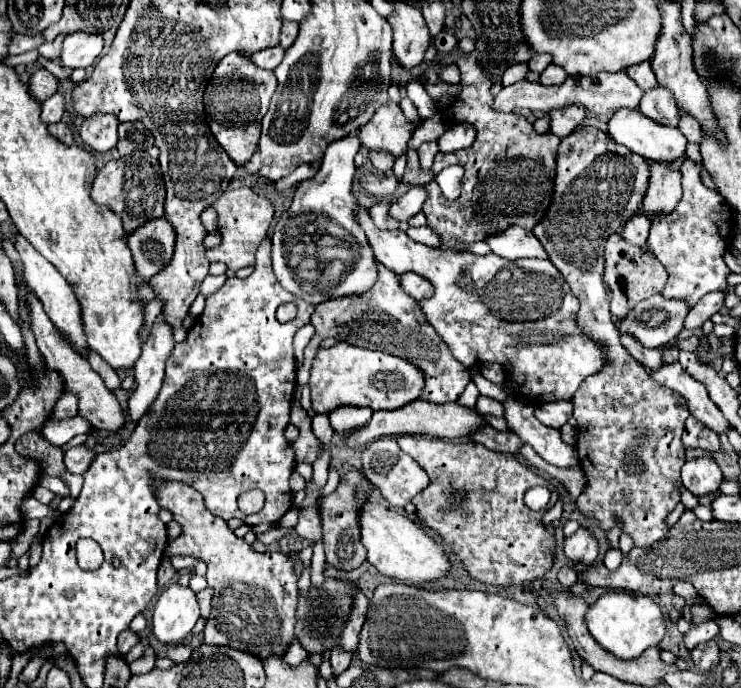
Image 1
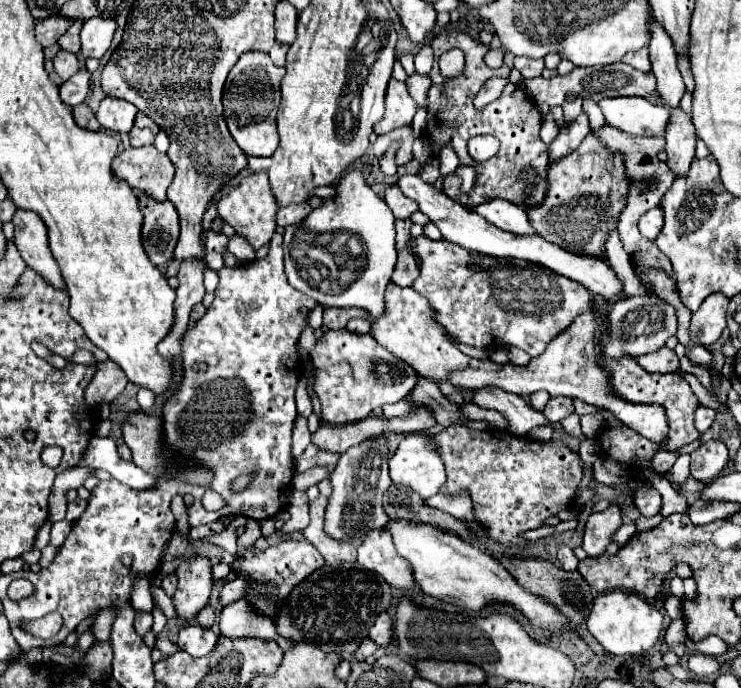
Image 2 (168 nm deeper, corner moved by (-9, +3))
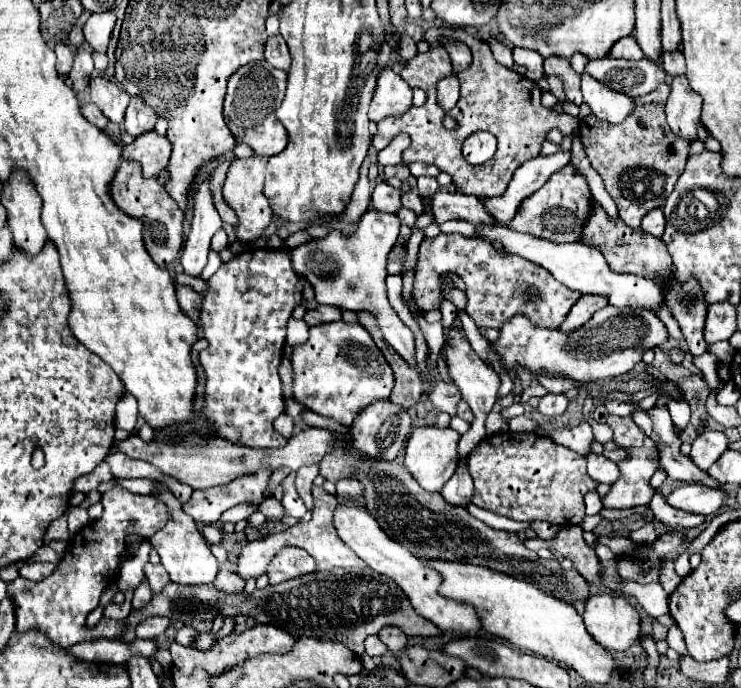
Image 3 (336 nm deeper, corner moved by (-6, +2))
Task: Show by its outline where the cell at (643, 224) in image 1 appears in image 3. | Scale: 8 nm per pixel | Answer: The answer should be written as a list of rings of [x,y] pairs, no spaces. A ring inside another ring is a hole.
[[[662,208],[650,210],[650,212],[642,218],[642,230],[648,232],[648,234],[652,234],[652,236],[662,236],[664,226],[666,226],[666,220],[664,220]]]

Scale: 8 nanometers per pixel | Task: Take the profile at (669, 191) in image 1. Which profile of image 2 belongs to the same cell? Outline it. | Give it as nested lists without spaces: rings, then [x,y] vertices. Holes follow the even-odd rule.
[[[679,107],[671,111],[671,127],[665,135],[665,153],[667,153],[667,167],[675,177],[685,177],[695,155],[695,127],[691,117],[685,115]]]

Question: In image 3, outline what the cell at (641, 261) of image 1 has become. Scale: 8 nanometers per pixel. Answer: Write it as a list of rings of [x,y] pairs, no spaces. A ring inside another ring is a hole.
[[[664,82],[654,92],[634,98],[634,112],[620,124],[596,120],[592,114],[580,120],[580,138],[588,160],[592,168],[602,176],[608,194],[618,206],[620,218],[630,228],[638,228],[646,212],[664,206],[690,156],[690,140],[686,140],[686,148],[682,148],[676,140],[678,136],[666,122],[664,106],[668,94],[670,86]]]

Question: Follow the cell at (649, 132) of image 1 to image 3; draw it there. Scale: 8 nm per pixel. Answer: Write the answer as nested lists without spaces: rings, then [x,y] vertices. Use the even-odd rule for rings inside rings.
[[[582,72],[580,76],[582,76],[584,102],[592,108],[592,112],[600,120],[618,124],[620,120],[630,116],[632,104],[634,104],[634,100],[630,96],[624,96],[620,92],[614,92],[614,90],[606,88],[594,76],[590,76],[588,72]]]

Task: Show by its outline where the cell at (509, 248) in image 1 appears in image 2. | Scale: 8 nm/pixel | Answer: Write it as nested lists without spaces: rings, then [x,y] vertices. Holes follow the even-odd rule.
[[[503,199],[487,201],[479,207],[475,207],[475,213],[485,217],[491,225],[499,227],[501,231],[513,233],[513,235],[537,235],[531,227],[527,213],[523,207],[515,207],[515,203],[507,203]]]

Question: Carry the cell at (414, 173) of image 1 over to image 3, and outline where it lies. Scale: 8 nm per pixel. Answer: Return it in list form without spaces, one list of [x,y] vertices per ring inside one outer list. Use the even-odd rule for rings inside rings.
[[[396,164],[396,166],[386,166],[384,168],[386,178],[398,178],[400,182],[406,182],[410,178],[410,170],[406,164]]]

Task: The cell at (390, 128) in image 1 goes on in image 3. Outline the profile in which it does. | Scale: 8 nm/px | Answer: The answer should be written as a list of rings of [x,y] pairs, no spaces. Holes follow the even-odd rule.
[[[386,66],[376,78],[374,98],[370,102],[368,118],[380,122],[386,116],[400,116],[412,104],[412,88],[390,68]]]

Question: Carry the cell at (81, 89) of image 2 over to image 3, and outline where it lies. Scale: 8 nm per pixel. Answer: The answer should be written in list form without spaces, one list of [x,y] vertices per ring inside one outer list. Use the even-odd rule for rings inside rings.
[[[80,50],[74,58],[74,66],[70,70],[70,78],[74,82],[74,92],[82,92],[86,86],[88,86],[88,80],[90,80],[90,74],[94,70],[94,60],[92,60],[92,54],[86,52],[86,50]]]

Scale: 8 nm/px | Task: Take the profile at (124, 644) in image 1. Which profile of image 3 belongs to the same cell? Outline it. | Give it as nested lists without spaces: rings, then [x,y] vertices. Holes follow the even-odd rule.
[[[142,580],[142,584],[134,590],[134,600],[132,600],[132,604],[134,604],[134,608],[140,608],[140,606],[144,606],[148,600],[152,600],[152,590],[150,590],[148,580]]]

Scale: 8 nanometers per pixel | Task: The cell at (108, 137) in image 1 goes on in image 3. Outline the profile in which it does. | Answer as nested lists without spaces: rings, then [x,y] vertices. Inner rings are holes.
[[[96,76],[90,78],[90,98],[108,116],[110,122],[122,122],[128,106],[128,92],[124,92],[116,82]]]

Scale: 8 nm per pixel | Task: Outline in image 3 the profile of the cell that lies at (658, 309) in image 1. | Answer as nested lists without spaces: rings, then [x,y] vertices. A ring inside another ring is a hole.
[[[606,306],[598,310],[588,324],[572,330],[570,334],[560,332],[560,328],[542,328],[528,320],[524,314],[512,316],[500,326],[500,336],[492,342],[492,350],[498,354],[500,364],[506,374],[514,380],[514,396],[520,396],[520,378],[516,366],[526,368],[536,378],[570,378],[580,382],[596,382],[602,378],[614,378],[632,370],[634,364],[642,360],[642,352],[652,346],[662,344],[668,338],[662,320],[642,308],[612,308]]]

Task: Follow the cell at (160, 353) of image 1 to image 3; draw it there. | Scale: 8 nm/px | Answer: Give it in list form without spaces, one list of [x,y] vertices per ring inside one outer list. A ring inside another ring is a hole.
[[[210,178],[196,184],[192,210],[192,230],[184,242],[180,262],[186,274],[200,276],[206,266],[206,256],[210,252],[210,240],[222,228],[222,218],[218,216],[210,194]]]

